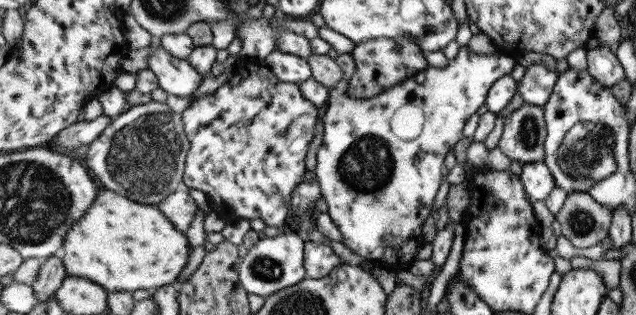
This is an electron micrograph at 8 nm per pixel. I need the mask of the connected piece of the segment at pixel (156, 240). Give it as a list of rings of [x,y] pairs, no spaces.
[[[102,187],[92,210],[66,234],[63,246],[67,276],[88,278],[109,292],[146,289],[152,291],[178,281],[190,261],[193,247],[156,205],[136,202],[108,187]]]

